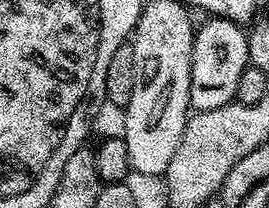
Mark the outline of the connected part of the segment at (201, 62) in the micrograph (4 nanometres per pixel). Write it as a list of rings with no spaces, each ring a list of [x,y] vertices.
[[[208,18],[204,25],[195,29],[192,37],[192,65],[190,66],[190,105],[196,112],[205,112],[206,110],[218,110],[218,106],[226,106],[236,100],[236,91],[238,90],[238,81],[242,78],[242,70],[250,67],[248,62],[248,38],[245,29],[237,21],[226,20],[223,18]]]

